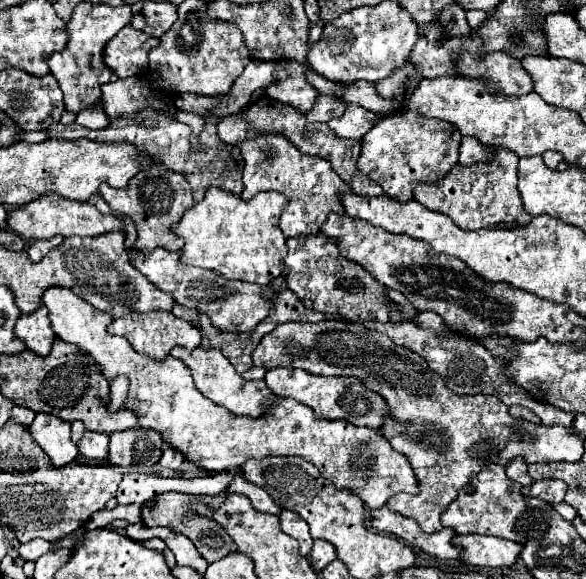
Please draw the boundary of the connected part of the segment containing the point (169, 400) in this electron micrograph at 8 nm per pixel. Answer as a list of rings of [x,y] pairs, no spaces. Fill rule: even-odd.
[[[49,288],[43,294],[43,304],[49,308],[49,318],[53,322],[55,334],[69,344],[75,344],[81,352],[89,354],[97,366],[101,368],[101,374],[107,380],[113,380],[117,376],[125,376],[129,380],[129,392],[121,408],[131,410],[137,414],[139,428],[143,430],[157,430],[163,436],[163,442],[167,442],[171,448],[179,450],[185,454],[185,460],[197,464],[203,470],[209,472],[227,472],[233,468],[243,466],[249,458],[263,460],[267,456],[299,456],[319,468],[319,472],[331,480],[339,488],[349,488],[353,494],[357,494],[369,508],[381,508],[391,496],[399,492],[407,494],[417,494],[419,492],[419,482],[413,474],[413,468],[409,462],[395,452],[389,442],[381,436],[381,432],[371,430],[371,428],[359,428],[349,422],[341,420],[325,420],[317,418],[309,406],[295,402],[291,398],[275,398],[271,406],[265,406],[265,412],[259,418],[249,418],[249,416],[235,416],[229,410],[223,410],[221,406],[213,404],[209,398],[201,396],[201,392],[195,388],[193,378],[189,374],[189,368],[177,360],[177,358],[167,358],[167,360],[153,360],[149,356],[137,354],[129,342],[123,336],[111,336],[107,332],[107,320],[111,320],[109,314],[95,310],[89,306],[85,300],[75,296],[69,288]]]

